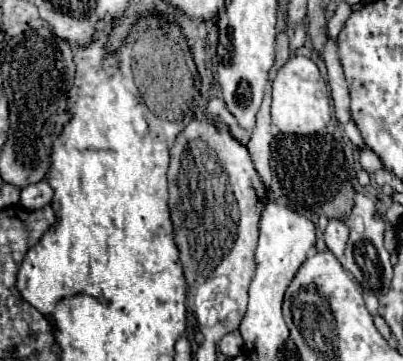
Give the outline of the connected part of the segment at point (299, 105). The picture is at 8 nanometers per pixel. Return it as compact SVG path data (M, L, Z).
M291 57L273 79L273 101L271 119L285 135L311 135L327 127L331 119L331 95L317 69L317 65L307 57Z

